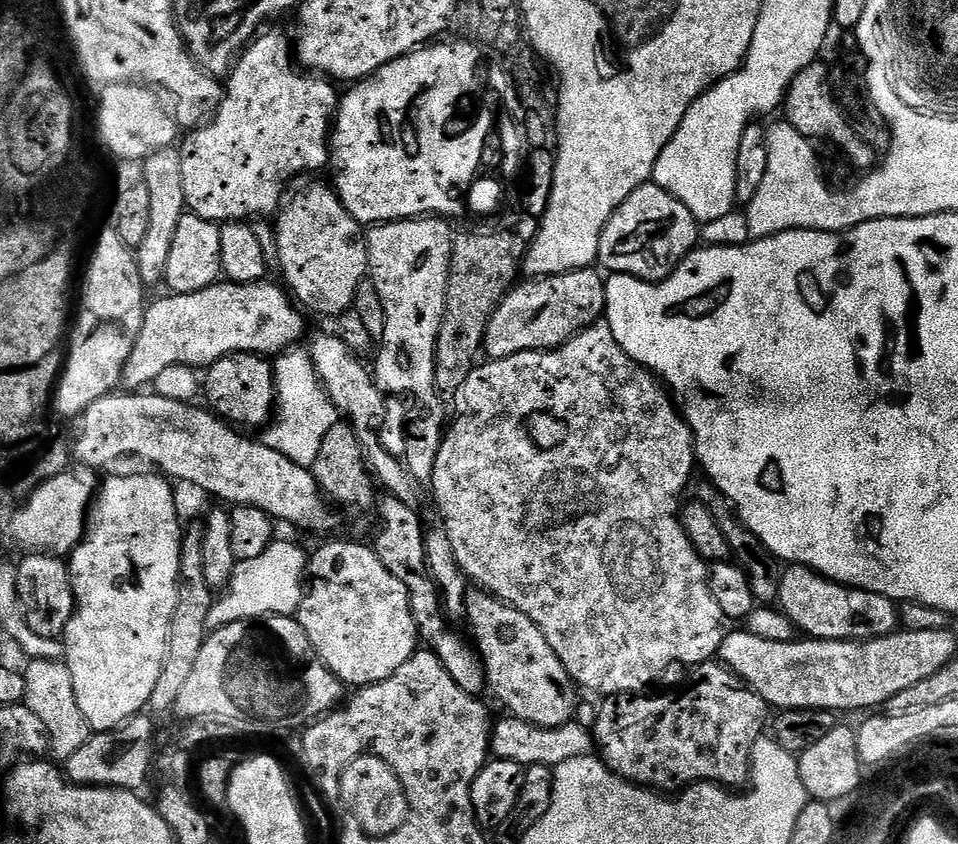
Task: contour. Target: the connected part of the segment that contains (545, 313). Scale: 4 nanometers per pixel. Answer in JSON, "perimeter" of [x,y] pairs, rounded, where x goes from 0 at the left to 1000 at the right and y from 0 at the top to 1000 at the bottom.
{"perimeter":[[[605,318],[601,322],[592,322],[581,327],[551,329],[540,335],[526,347],[522,361],[516,367],[511,382],[505,387],[503,417],[509,427],[532,424],[542,417],[570,417],[573,412],[586,412],[595,400],[599,400],[610,389],[623,383],[630,374],[633,358],[632,328],[618,318]]]}

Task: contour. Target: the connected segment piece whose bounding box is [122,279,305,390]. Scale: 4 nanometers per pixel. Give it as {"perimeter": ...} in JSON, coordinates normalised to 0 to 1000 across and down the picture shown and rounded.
{"perimeter":[[[279,331],[260,336],[227,334],[215,344],[207,344],[189,351],[182,350],[168,355],[160,354],[151,364],[144,405],[138,408],[138,418],[129,435],[128,459],[134,462],[149,461],[146,460],[149,455],[158,456],[169,438],[183,431],[196,432],[204,438],[213,438],[223,429],[245,417],[266,417],[280,424],[285,419],[295,417],[297,412],[312,409],[316,404],[313,402],[317,398],[318,371],[310,364],[306,352],[291,335],[290,338],[280,335]]]}

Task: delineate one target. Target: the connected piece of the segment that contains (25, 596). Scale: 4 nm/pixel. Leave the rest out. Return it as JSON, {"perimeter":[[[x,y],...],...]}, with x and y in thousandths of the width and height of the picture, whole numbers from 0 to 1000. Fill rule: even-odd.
{"perimeter":[[[34,654],[24,660],[26,664],[22,668],[16,669],[18,680],[18,709],[22,723],[26,725],[27,737],[31,739],[31,745],[37,751],[42,751],[46,756],[66,755],[69,742],[73,737],[76,725],[79,724],[79,705],[75,698],[75,679],[70,662],[55,659],[48,654]]]}

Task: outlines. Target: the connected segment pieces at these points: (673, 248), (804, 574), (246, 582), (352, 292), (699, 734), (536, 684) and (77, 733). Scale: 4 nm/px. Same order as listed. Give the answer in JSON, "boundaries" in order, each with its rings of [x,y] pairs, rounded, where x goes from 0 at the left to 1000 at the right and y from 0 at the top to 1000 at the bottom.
{"boundaries":[[[[671,218],[666,220],[666,225],[662,225],[662,230],[658,230],[658,235],[653,235],[653,239],[649,239],[649,244],[645,244],[637,263],[633,263],[633,273],[628,273],[626,283],[625,316],[636,318],[634,321],[639,325],[648,322],[654,327],[665,327],[667,332],[694,332],[728,293],[727,283],[730,282],[731,274],[732,267],[724,254],[720,254],[720,249],[716,249],[716,244],[708,239],[708,235],[704,235],[686,218]]],[[[824,668],[818,673],[812,716],[828,741],[849,758],[915,758],[918,754],[936,748],[939,739],[936,712],[876,692],[836,668]]],[[[285,639],[284,646],[269,661],[249,665],[242,681],[242,688],[237,694],[234,706],[222,714],[217,738],[222,745],[243,739],[249,735],[268,735],[270,730],[309,730],[313,724],[313,716],[317,712],[319,700],[319,654],[301,640]]],[[[341,217],[339,218],[324,219],[318,227],[311,229],[305,238],[302,236],[291,248],[286,261],[288,307],[290,318],[296,321],[297,333],[295,332],[295,335],[304,342],[308,354],[323,371],[326,368],[331,370],[334,374],[351,374],[354,370],[361,368],[362,365],[364,368],[371,361],[374,339],[385,326],[384,286],[378,267],[359,248],[355,233],[351,231],[350,226]]],[[[755,786],[728,787],[719,796],[722,797],[714,815],[694,825],[649,820],[629,826],[622,844],[622,863],[620,858],[624,895],[636,912],[647,916],[652,924],[694,941],[706,941],[719,929],[732,927],[749,929],[761,936],[776,935],[785,918],[785,890],[799,871],[797,857],[801,859],[804,853],[804,835]]],[[[496,694],[490,695],[484,703],[484,726],[486,736],[489,735],[490,742],[493,743],[492,757],[495,759],[495,767],[505,784],[508,814],[511,820],[514,815],[515,822],[522,828],[523,836],[527,839],[525,842],[567,863],[598,857],[603,812],[595,803],[591,789],[587,789],[582,775],[578,775],[574,761],[570,761],[570,751],[562,746],[556,735],[534,716],[521,711],[514,701]]],[[[31,782],[25,797],[25,807],[25,833],[47,857],[49,872],[53,877],[51,890],[55,899],[61,903],[71,902],[74,893],[89,883],[96,866],[81,838],[80,827],[77,825],[76,801],[70,786],[65,782]]]]}

